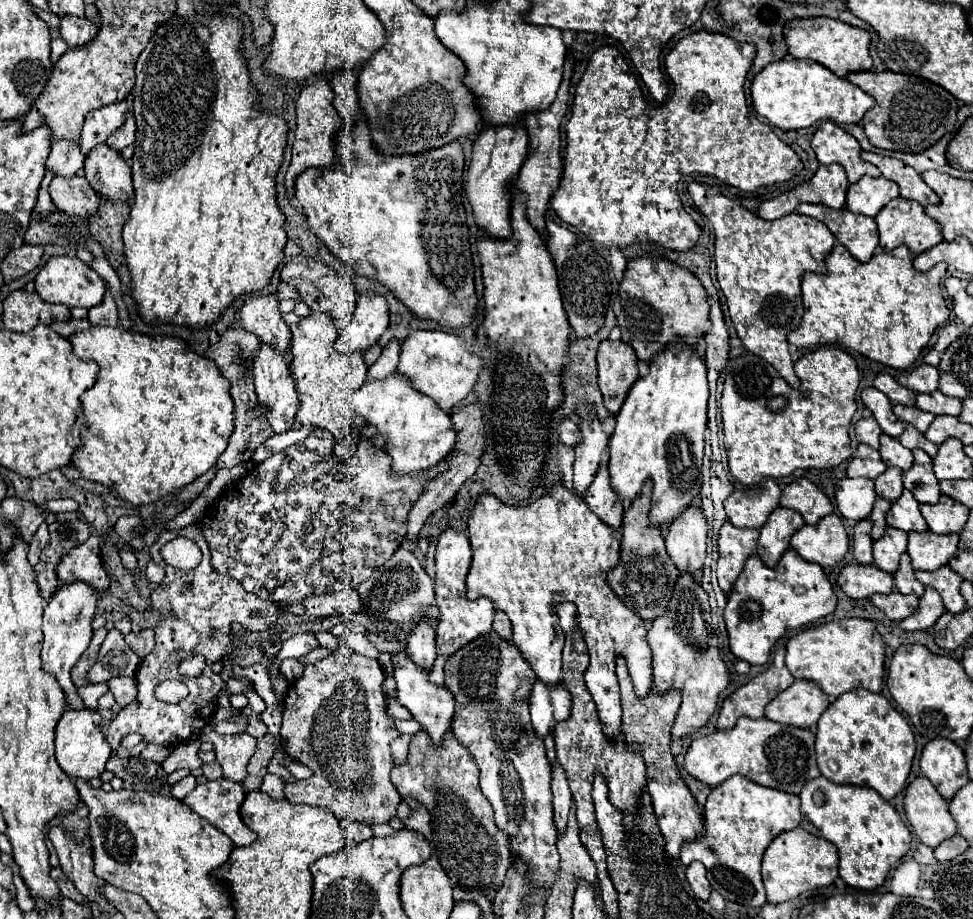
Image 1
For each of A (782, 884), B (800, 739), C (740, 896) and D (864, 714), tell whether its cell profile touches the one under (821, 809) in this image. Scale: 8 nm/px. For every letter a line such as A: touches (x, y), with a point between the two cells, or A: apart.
A: touches (828, 841)
B: touches (808, 781)
C: touches (800, 809)
D: touches (857, 785)

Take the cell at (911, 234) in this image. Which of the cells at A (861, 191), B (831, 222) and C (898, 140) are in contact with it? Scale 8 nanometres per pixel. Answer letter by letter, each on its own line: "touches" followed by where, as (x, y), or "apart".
A: touches (886, 204)
B: touches (877, 233)
C: apart

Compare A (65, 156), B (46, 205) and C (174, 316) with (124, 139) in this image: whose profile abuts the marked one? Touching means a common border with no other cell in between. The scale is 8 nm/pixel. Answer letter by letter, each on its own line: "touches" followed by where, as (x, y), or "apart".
A: apart
B: apart
C: touches (135, 127)

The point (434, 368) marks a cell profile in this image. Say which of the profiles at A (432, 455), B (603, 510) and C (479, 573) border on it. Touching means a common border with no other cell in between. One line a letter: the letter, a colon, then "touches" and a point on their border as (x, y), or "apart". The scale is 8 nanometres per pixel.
A: touches (422, 392)
B: apart
C: apart

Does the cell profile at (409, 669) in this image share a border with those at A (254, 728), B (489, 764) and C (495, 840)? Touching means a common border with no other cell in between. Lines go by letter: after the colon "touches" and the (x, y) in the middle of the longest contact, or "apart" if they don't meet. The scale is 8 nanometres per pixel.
A: apart
B: touches (454, 703)
C: touches (430, 736)

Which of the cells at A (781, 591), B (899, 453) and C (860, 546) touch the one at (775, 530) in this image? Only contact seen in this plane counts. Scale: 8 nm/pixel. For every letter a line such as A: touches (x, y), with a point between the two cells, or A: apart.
A: touches (766, 564)
B: apart
C: apart

